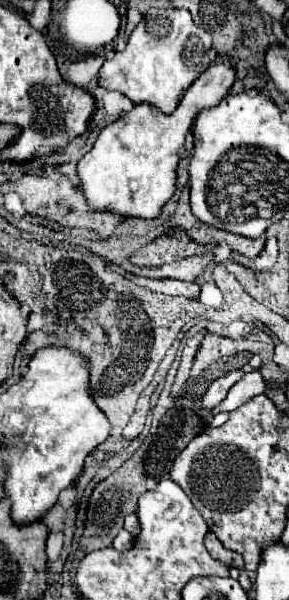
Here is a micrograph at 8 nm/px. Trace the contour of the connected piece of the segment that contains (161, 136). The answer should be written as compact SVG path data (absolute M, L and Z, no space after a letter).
M218 56L206 72L202 72L192 86L186 90L184 100L178 104L174 114L162 114L158 108L150 106L150 104L138 104L134 106L134 110L130 114L126 114L124 118L112 122L110 126L106 126L96 144L92 146L92 150L78 162L78 178L80 178L80 186L82 192L86 196L86 200L90 202L90 206L98 208L98 210L110 210L110 212L118 212L120 216L136 216L136 218L156 218L162 210L162 206L172 198L174 190L176 190L176 168L178 162L186 156L190 156L192 152L192 124L198 116L200 110L216 106L232 88L236 78L236 70L234 70L234 62L230 62L228 56Z

